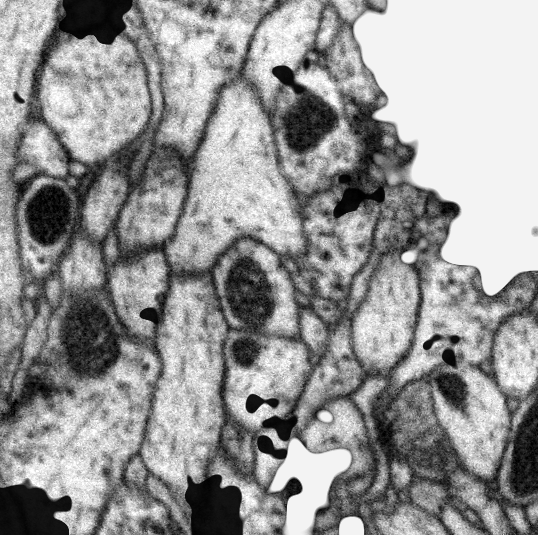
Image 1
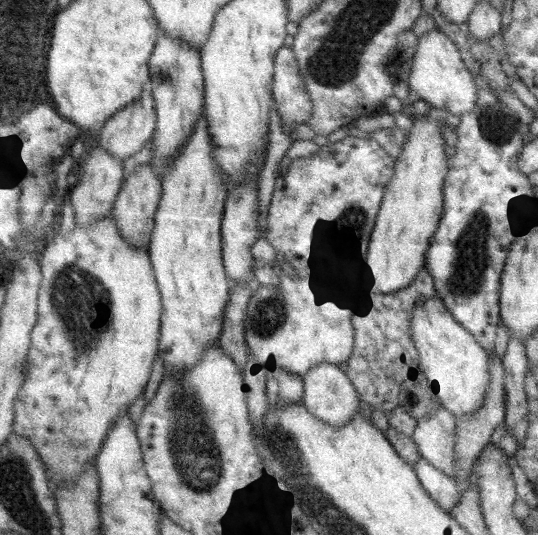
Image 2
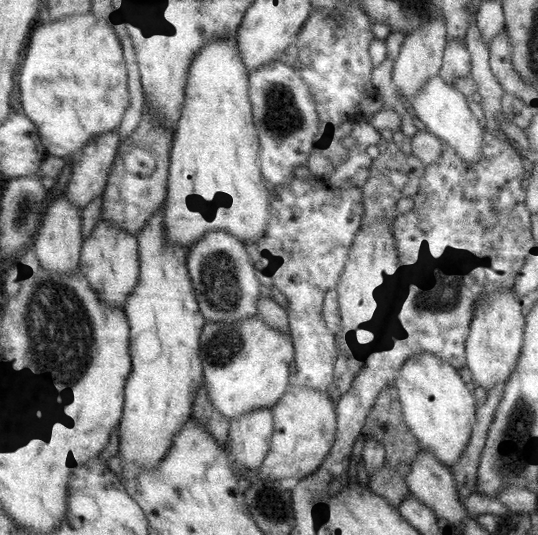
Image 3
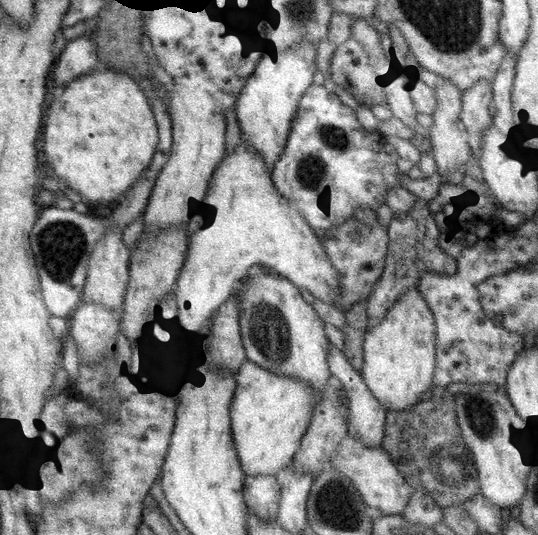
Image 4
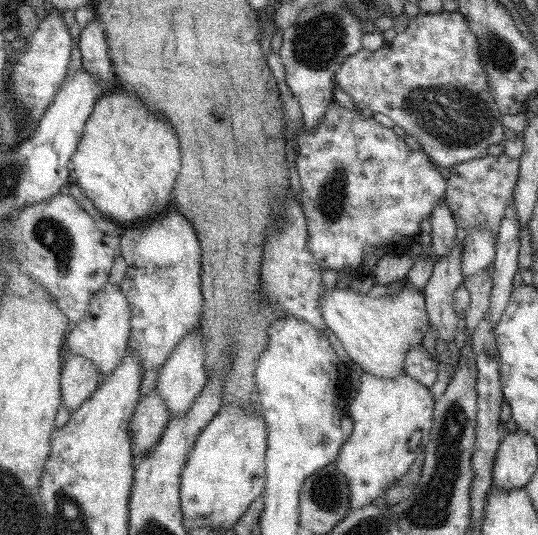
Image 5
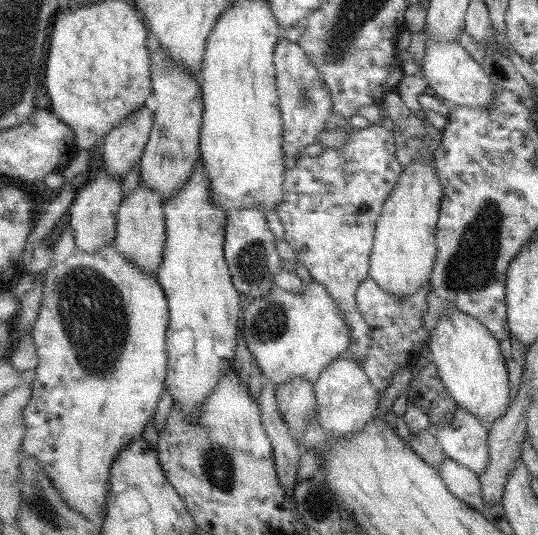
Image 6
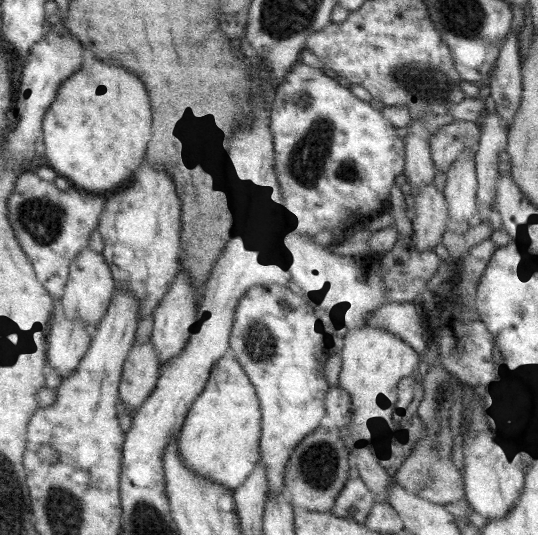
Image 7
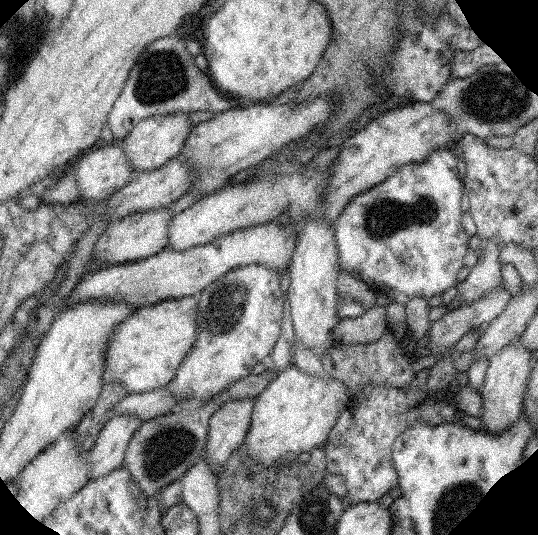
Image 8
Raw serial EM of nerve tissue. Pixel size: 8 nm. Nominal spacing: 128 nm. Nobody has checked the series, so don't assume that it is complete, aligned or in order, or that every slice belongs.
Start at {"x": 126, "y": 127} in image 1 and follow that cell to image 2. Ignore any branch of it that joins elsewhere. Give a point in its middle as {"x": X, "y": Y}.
{"x": 102, "y": 46}

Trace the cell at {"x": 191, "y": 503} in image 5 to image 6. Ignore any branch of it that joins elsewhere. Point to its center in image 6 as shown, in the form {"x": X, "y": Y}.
{"x": 291, "y": 335}

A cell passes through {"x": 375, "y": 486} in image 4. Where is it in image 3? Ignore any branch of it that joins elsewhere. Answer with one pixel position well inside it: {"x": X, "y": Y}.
{"x": 304, "y": 423}

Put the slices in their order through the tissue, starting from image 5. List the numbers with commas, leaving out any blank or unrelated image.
5, 7, 8, 4, 1, 3, 6, 2

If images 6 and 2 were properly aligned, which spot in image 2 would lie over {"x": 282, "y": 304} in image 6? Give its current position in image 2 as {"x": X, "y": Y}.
{"x": 273, "y": 314}

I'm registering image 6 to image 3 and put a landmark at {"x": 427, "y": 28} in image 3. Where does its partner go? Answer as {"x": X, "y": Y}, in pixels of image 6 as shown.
{"x": 446, "y": 6}

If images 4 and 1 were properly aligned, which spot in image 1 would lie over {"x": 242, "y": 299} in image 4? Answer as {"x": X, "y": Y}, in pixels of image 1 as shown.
{"x": 228, "y": 275}

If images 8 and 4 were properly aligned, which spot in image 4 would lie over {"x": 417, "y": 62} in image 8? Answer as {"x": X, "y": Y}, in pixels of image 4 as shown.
{"x": 221, "y": 49}

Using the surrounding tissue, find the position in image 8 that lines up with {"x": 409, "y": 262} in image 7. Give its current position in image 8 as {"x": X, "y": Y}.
{"x": 381, "y": 367}

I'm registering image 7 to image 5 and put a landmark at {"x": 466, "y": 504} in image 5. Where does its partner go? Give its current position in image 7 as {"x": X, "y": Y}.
{"x": 456, "y": 469}

